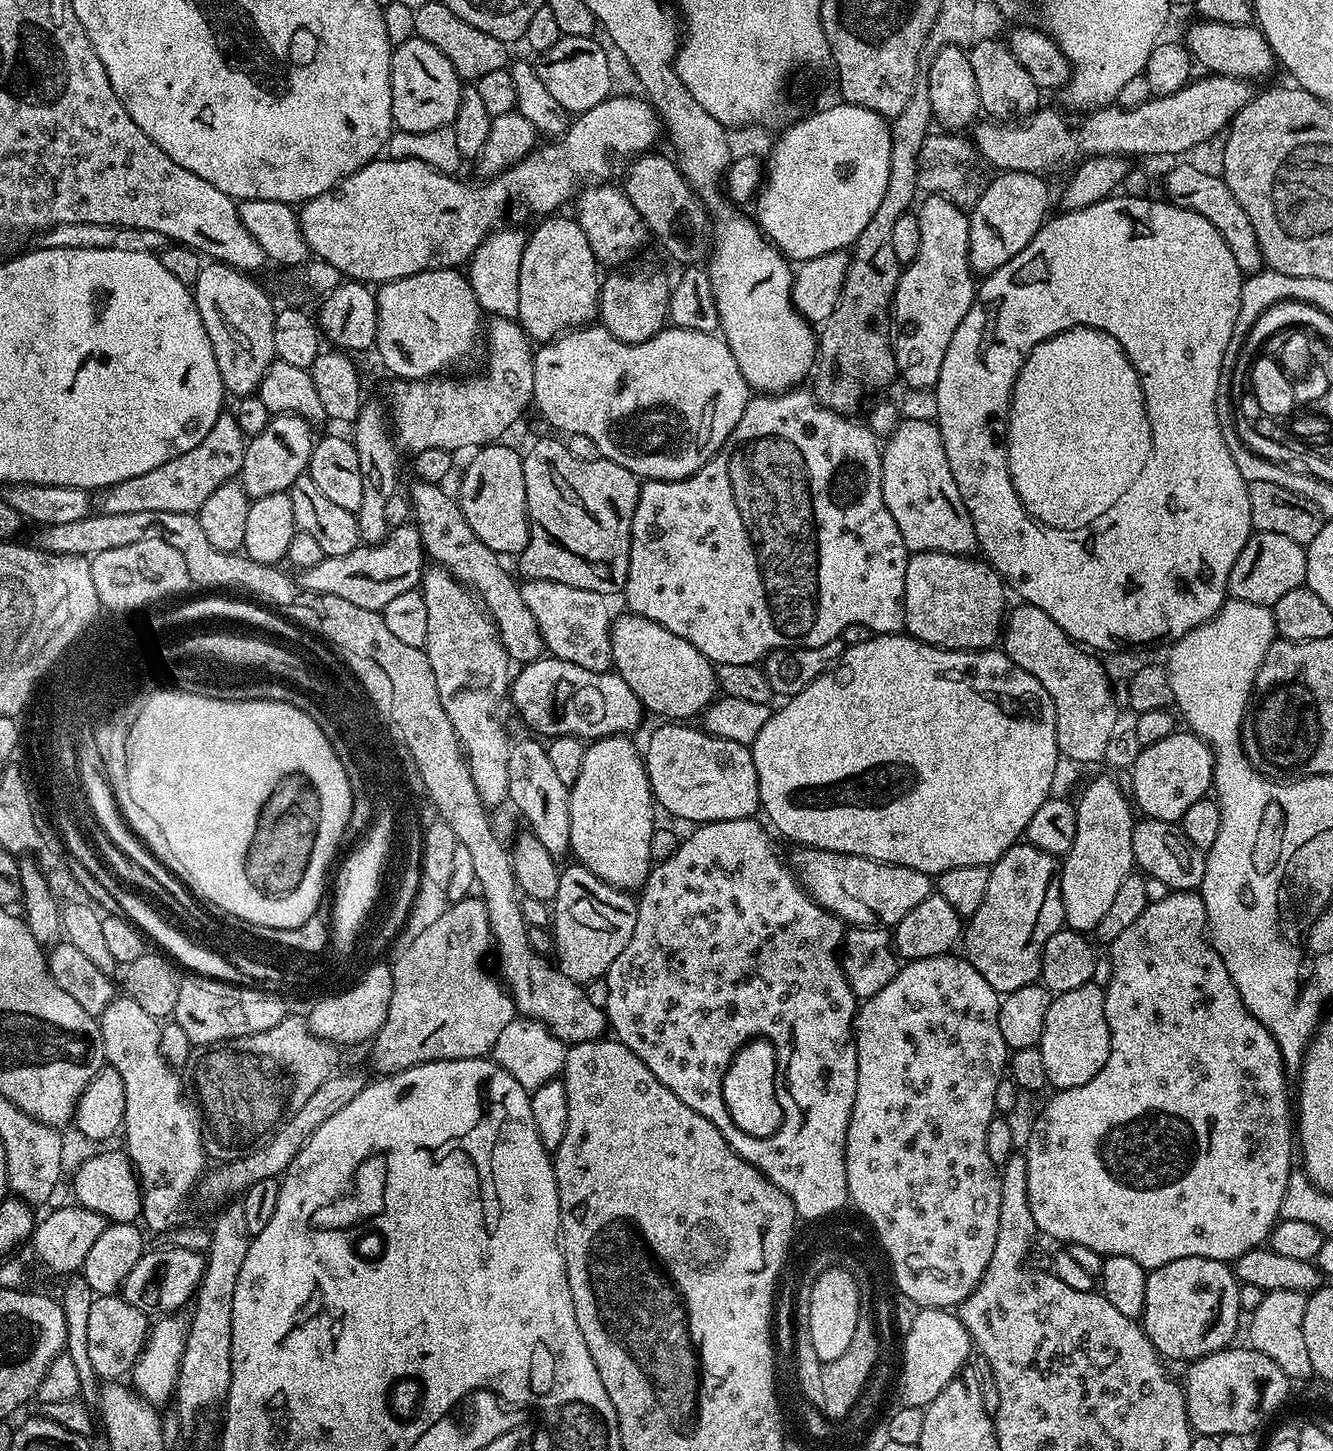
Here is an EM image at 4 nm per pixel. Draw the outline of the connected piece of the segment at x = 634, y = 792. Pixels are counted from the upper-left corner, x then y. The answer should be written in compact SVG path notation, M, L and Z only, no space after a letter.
M625 734L591 741L584 750L582 770L578 770L578 778L570 785L568 794L571 855L610 886L625 890L643 888L646 878L652 873L654 861L650 854L650 838L658 827L648 769L644 767L641 749L636 749L632 739L631 735Z

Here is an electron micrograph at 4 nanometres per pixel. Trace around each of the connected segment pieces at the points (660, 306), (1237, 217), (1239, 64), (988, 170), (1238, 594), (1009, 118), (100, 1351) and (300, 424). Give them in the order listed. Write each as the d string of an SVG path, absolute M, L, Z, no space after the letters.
M612 270L603 277L600 286L600 307L598 309L599 323L614 339L623 344L637 344L654 338L654 334L664 331L668 320L668 293L670 280L667 280L660 272L620 272L624 270Z
M1176 164L1164 176L1164 192L1168 203L1194 210L1194 214L1202 214L1202 218L1206 218L1206 222L1210 222L1210 226L1214 226L1214 230L1222 234L1241 273L1251 274L1265 267L1264 255L1258 246L1258 234L1254 234L1254 226L1250 226L1250 218L1246 218L1246 210L1242 210L1238 198L1234 198L1234 190L1226 186L1223 175L1216 173L1215 176L1214 173L1207 172L1204 168L1195 168L1192 164Z
M1197 21L1188 28L1188 33L1182 37L1182 43L1188 49L1193 61L1200 64L1208 74L1229 76L1235 80L1253 81L1258 76L1268 76L1272 67L1277 67L1276 55L1270 50L1266 38L1259 27L1252 24L1230 26L1226 22L1210 23Z
M952 132L939 133L929 133L919 150L919 189L929 195L944 196L960 208L971 210L992 182L994 169L967 137L964 139L963 135Z
M1253 531L1246 546L1242 546L1242 554L1238 554L1238 562L1234 562L1234 570L1230 570L1228 595L1242 602L1269 606L1276 604L1278 598L1290 594L1290 590L1305 587L1307 557L1303 544L1285 538L1282 534Z
M977 39L971 45L968 58L971 69L974 70L981 109L985 113L988 111L993 121L1019 122L1041 107L1042 89L1034 82L1030 70L1026 70L1026 66L1022 66L1022 62L1014 58L1014 54L1003 39Z
M123 1295L96 1296L87 1319L86 1343L90 1363L97 1375L100 1378L127 1377L148 1340L149 1327L149 1313L138 1310L138 1306L130 1306Z
M273 415L266 430L262 430L262 434L251 437L245 443L242 470L238 480L243 484L246 495L252 500L257 500L266 494L287 492L298 477L305 475L314 443L312 432L313 425L307 424L300 416Z

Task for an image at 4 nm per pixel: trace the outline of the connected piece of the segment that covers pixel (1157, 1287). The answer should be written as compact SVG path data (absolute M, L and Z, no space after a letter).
M1178 1258L1178 1262L1166 1262L1166 1266L1154 1268L1148 1272L1146 1282L1146 1306L1142 1317L1144 1333L1150 1338L1161 1357L1191 1362L1201 1360L1215 1352L1229 1347L1236 1336L1236 1327L1240 1324L1240 1284L1236 1273L1223 1260L1214 1258Z

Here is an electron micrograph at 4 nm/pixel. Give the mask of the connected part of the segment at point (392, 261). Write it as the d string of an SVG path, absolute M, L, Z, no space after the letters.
M613 94L607 100L598 102L598 106L594 106L590 110L579 113L569 123L568 129L564 135L556 141L548 142L544 149L533 150L519 160L514 166L510 166L504 172L499 172L497 176L485 179L484 184L479 188L476 184L463 184L462 181L456 180L455 175L447 172L439 172L437 168L432 168L426 162L421 160L394 160L391 158L377 158L369 162L366 166L362 166L354 174L350 174L345 180L340 181L332 191L322 194L313 200L305 200L302 207L299 209L300 228L303 230L304 237L308 242L309 253L315 259L325 260L330 262L330 266L334 266L340 271L341 277L349 280L359 280L369 286L379 286L397 280L398 278L406 278L410 274L418 274L426 271L427 268L454 268L459 269L461 266L467 265L472 259L473 254L478 250L480 243L492 235L493 231L501 227L500 224L504 220L504 215L509 212L516 220L524 220L528 215L536 216L535 218L544 218L549 214L555 213L564 203L571 201L573 197L581 191L581 188L593 180L598 182L608 182L612 177L612 155L628 156L627 158L635 158L643 153L653 151L657 147L656 139L662 136L662 125L660 117L656 114L656 109L648 103L647 99L636 96L619 96Z

